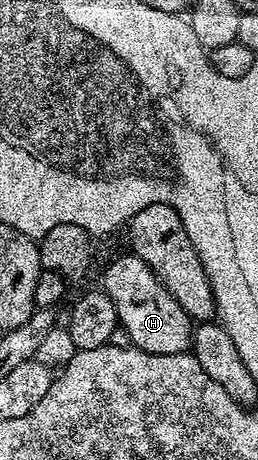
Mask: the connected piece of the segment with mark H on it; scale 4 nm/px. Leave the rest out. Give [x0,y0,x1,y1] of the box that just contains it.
[102,253,193,355]

